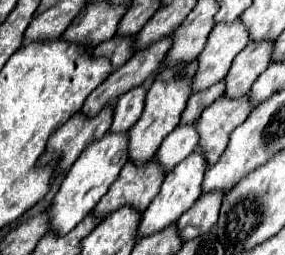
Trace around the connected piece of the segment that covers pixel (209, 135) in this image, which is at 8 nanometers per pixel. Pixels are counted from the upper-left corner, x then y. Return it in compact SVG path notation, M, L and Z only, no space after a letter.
M227 95L213 101L199 117L197 131L199 131L199 147L205 151L207 163L213 165L225 151L225 143L229 141L229 135L245 115L251 111L249 95L241 99L231 99Z

